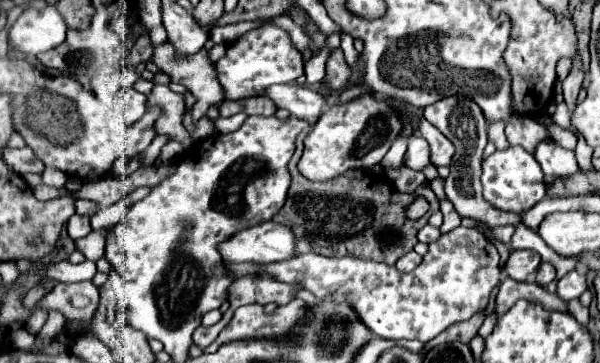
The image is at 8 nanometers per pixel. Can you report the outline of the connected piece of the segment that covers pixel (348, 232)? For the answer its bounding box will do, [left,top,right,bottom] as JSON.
[274,133,438,265]

